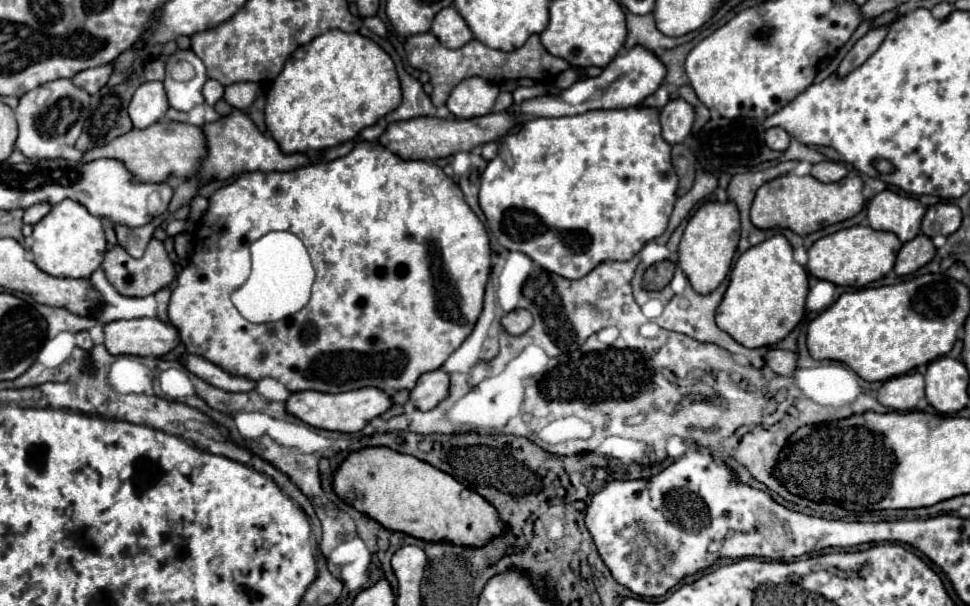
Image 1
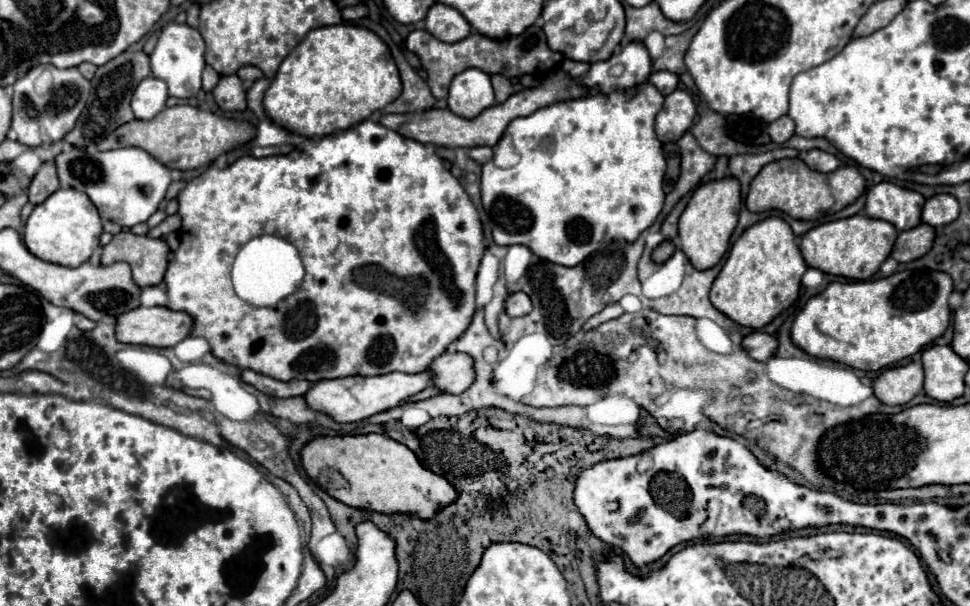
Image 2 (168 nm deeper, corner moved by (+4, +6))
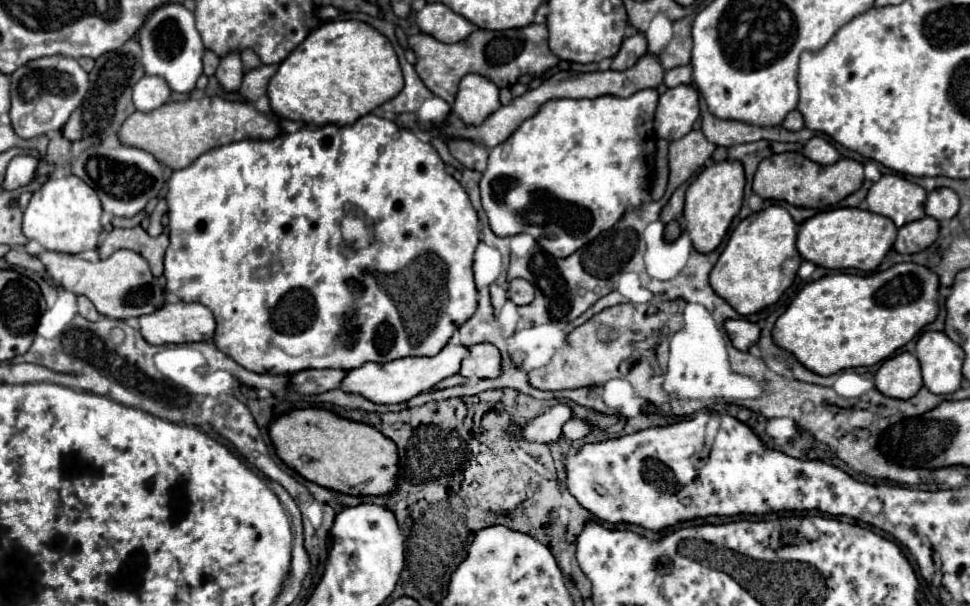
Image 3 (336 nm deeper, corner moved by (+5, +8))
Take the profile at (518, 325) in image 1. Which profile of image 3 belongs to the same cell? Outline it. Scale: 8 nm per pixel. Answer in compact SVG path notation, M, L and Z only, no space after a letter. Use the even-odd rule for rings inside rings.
M514 278L508 282L508 296L514 304L530 304L534 300L534 286L524 278Z

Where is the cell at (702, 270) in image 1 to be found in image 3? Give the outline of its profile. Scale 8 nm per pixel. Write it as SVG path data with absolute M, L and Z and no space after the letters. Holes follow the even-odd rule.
M722 160L722 162L714 162L712 166L706 166L696 176L696 180L688 186L684 218L686 218L686 228L690 232L692 244L698 252L702 254L712 252L722 242L734 216L740 212L744 184L746 184L746 178L744 178L742 164L734 160Z

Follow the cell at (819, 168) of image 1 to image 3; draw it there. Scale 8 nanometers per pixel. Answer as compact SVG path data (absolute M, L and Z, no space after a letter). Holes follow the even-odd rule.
M812 136L804 144L804 156L810 158L810 160L814 160L814 162L818 162L818 164L822 164L822 166L834 164L840 158L838 150L830 142L826 142L824 138L820 138L820 136Z

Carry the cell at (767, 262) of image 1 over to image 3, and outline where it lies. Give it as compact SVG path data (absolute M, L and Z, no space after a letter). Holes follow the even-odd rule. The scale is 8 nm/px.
M772 204L744 218L730 234L716 266L710 274L714 292L724 298L738 314L748 316L774 304L794 282L802 256L796 250L798 224L786 208Z

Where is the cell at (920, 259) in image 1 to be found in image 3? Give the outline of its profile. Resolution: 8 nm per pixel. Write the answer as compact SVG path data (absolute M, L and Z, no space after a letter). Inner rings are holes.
M926 216L898 230L894 250L900 254L916 254L926 250L936 238L938 238L938 220Z

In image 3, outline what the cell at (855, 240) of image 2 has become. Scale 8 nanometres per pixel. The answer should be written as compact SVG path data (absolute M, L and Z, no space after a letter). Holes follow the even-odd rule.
M834 208L804 220L798 230L796 246L804 260L810 260L818 266L832 270L854 268L860 272L872 272L892 248L896 232L898 228L886 216L860 208Z

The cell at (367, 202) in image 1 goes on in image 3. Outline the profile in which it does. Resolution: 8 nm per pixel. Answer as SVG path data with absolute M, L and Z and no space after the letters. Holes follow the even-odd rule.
M374 114L362 116L348 126L326 124L320 128L302 128L292 134L282 134L272 140L238 140L214 148L196 158L188 168L172 172L168 180L168 218L170 218L170 246L164 256L166 290L184 302L200 302L214 312L216 318L216 346L236 360L246 370L258 374L296 374L306 368L344 368L352 370L366 362L390 362L406 356L434 356L438 354L452 334L476 312L478 292L472 276L472 256L480 242L478 216L470 204L468 194L456 178L444 170L444 162L430 142L422 142L408 128L396 126L392 120ZM346 204L358 206L372 220L374 242L356 250L352 256L340 252L340 222L346 216ZM278 262L282 268L272 278L252 278L262 266Z

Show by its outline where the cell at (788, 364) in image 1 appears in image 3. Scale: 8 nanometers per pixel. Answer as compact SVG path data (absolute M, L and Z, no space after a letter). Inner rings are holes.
M726 320L724 322L724 328L732 340L732 346L738 348L738 350L748 350L750 346L756 344L758 336L760 336L760 328L750 322L750 320Z

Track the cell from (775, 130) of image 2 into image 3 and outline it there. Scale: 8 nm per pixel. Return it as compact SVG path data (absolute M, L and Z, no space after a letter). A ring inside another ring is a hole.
M794 110L794 112L790 112L786 116L786 120L782 122L782 126L786 130L802 130L804 128L804 118L802 118L802 114L798 110Z

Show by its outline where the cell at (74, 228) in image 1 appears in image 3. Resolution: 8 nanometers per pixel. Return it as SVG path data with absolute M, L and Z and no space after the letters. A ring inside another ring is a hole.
M74 174L62 178L48 178L32 194L24 210L22 232L28 240L36 240L46 250L78 254L96 248L98 236L102 232L100 216L102 216L102 204L92 186L86 186L86 182L82 182Z

